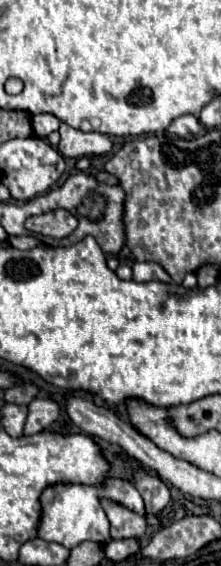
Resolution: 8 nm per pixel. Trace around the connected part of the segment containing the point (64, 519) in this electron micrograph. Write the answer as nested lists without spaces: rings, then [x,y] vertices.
[[[108,479],[104,487],[88,487],[88,485],[56,485],[48,487],[40,501],[42,501],[42,519],[38,527],[38,537],[44,541],[54,541],[60,543],[68,549],[82,541],[94,541],[94,543],[110,543],[110,521],[100,505],[102,499],[110,499],[114,503],[124,505],[126,509],[145,516],[145,505],[138,493],[138,489],[122,479]]]

